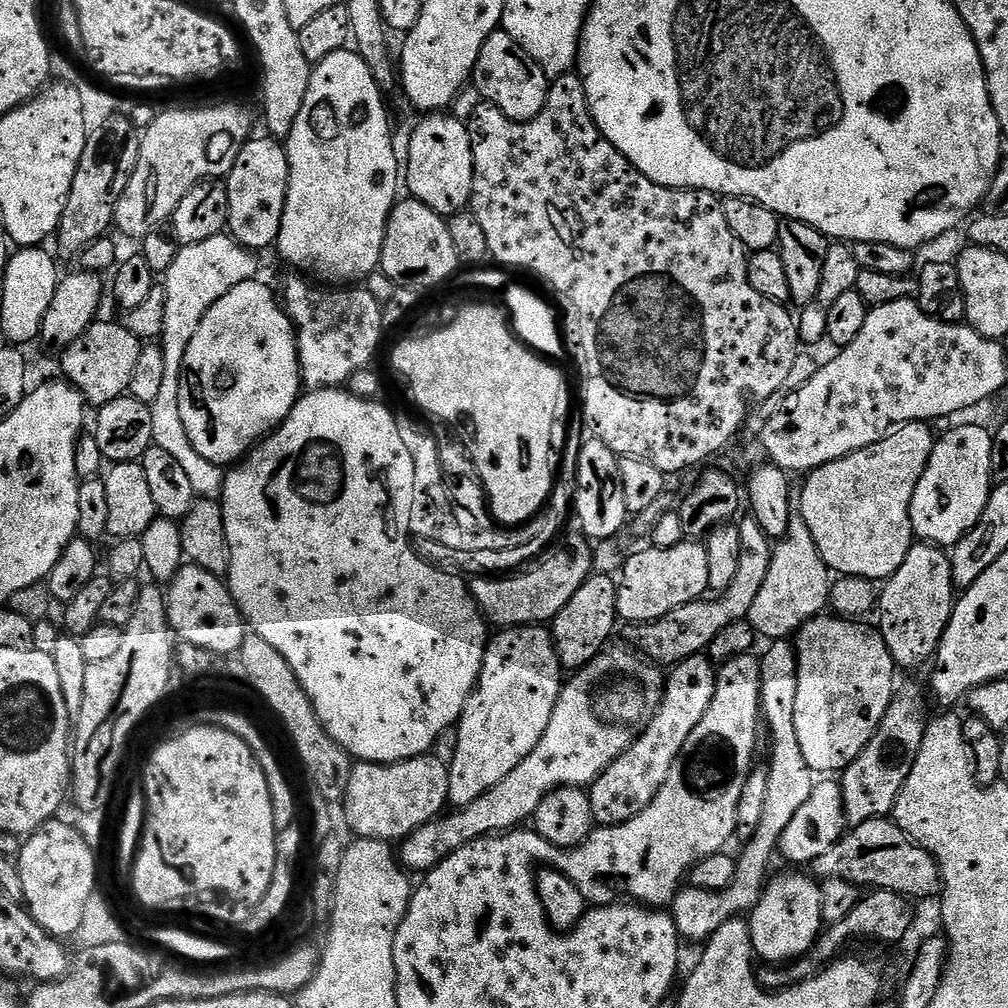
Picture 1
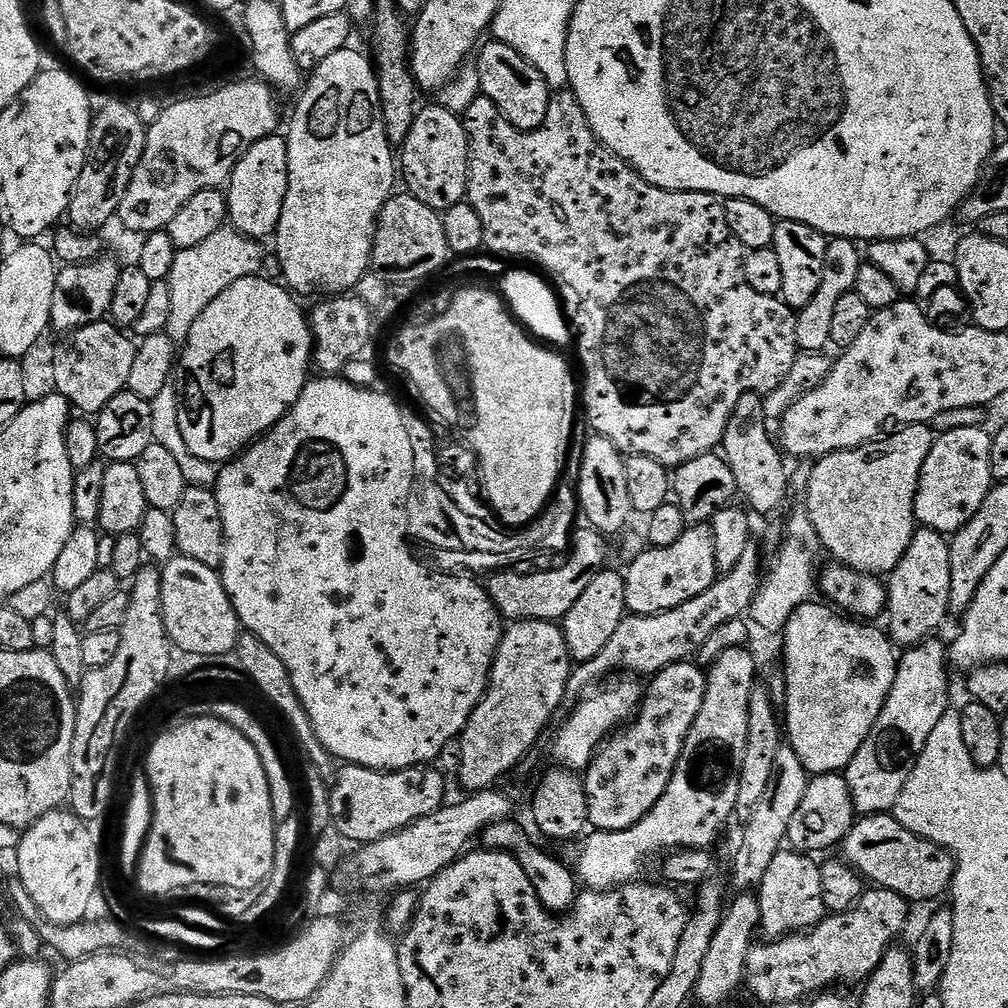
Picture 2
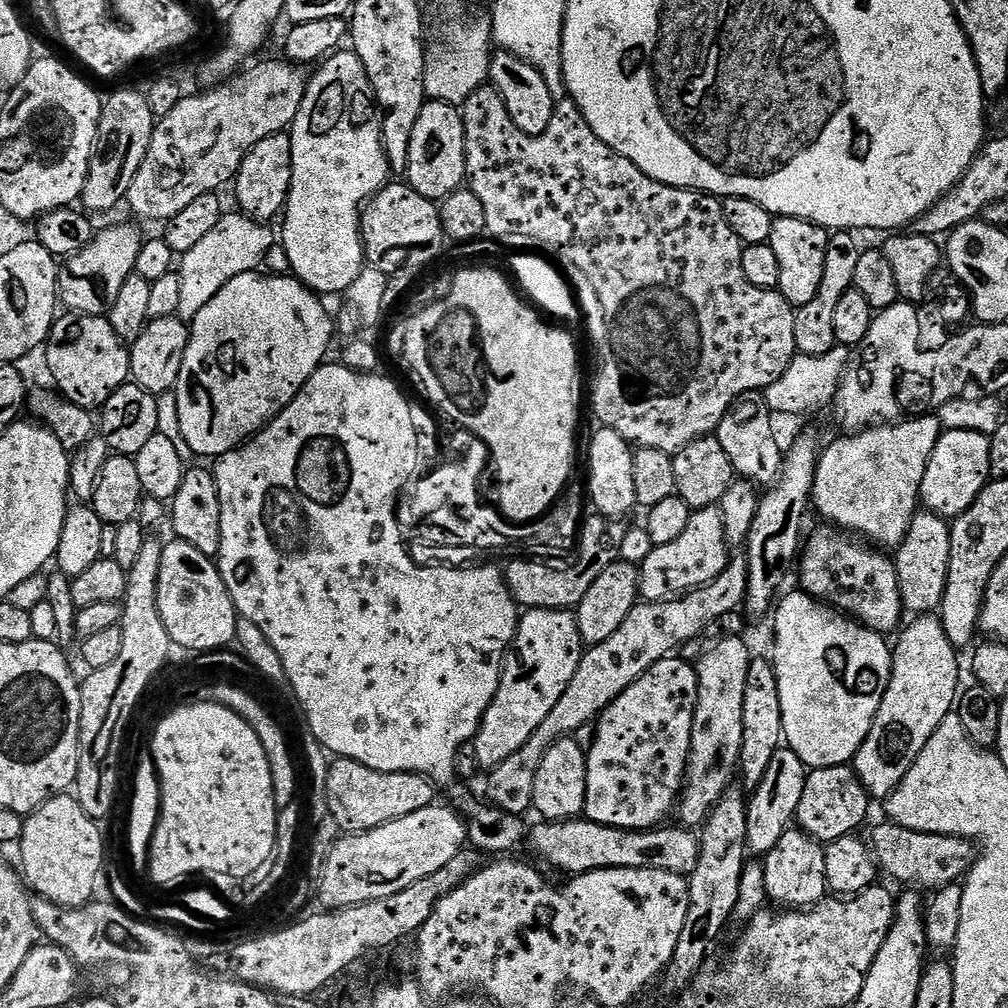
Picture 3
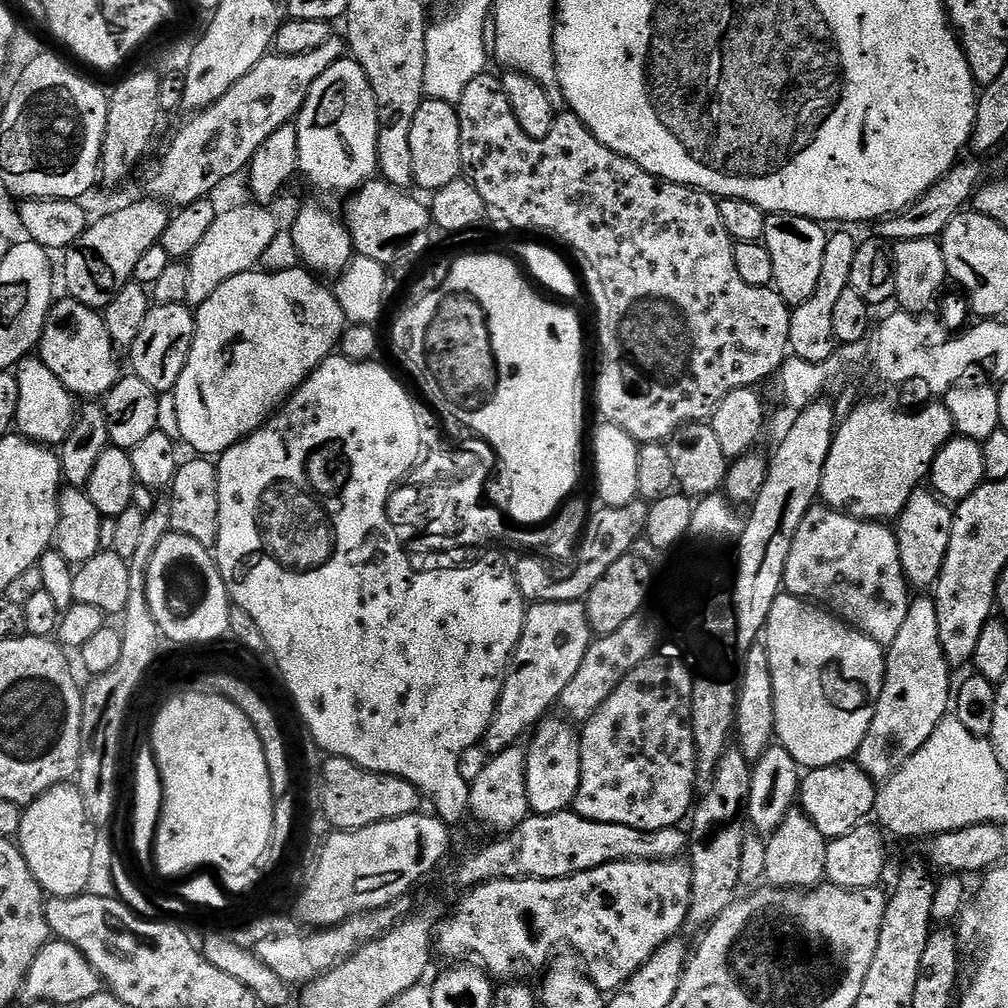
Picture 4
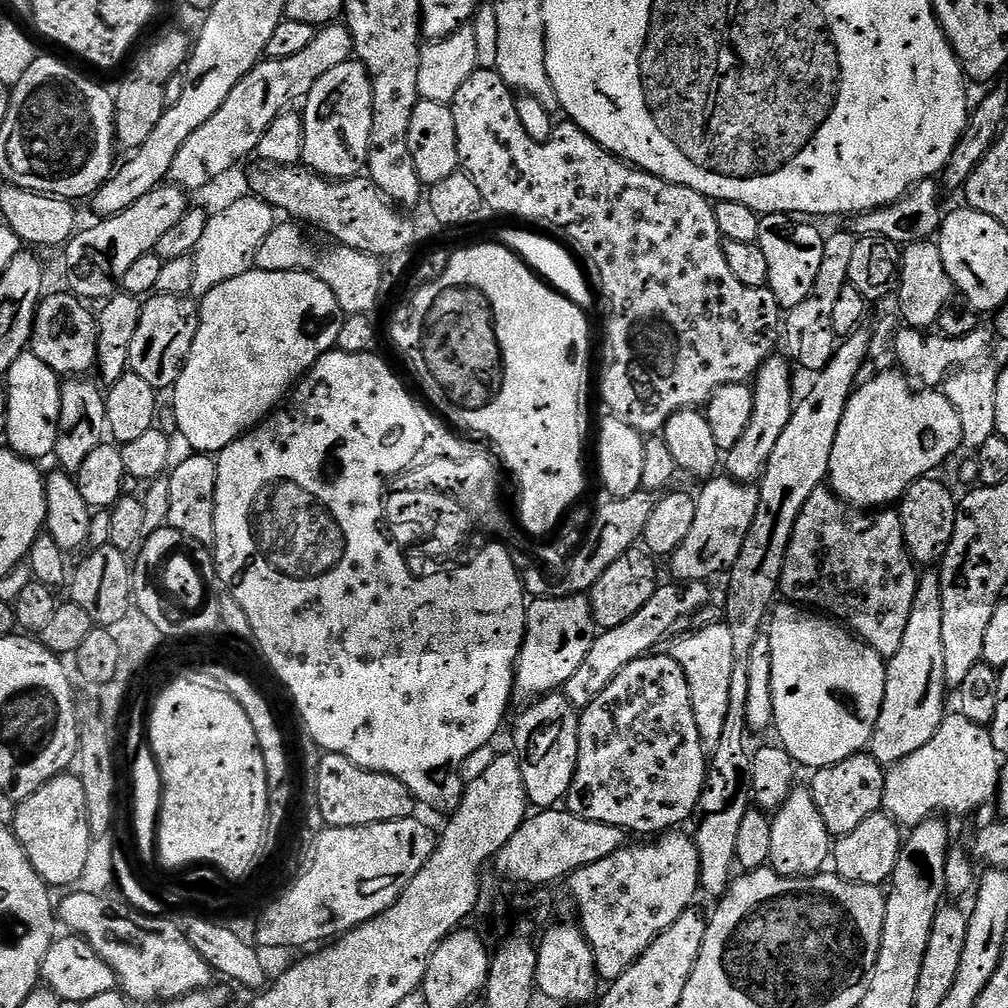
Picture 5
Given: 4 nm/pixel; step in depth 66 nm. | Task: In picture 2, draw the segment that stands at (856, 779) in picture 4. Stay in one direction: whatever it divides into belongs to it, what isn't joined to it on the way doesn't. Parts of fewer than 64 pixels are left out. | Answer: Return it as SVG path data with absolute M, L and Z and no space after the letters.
M822 772L813 775L806 786L806 794L798 805L794 819L790 821L790 830L786 841L789 849L805 854L817 854L827 848L839 845L852 831L858 813L848 785L847 775L840 772Z

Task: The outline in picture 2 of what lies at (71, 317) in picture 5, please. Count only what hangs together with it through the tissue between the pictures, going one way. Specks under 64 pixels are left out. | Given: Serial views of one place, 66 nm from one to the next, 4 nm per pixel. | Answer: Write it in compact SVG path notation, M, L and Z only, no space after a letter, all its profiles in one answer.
M107 319L82 326L61 340L64 341L57 346L56 361L52 364L55 391L65 396L77 413L99 414L110 398L127 389L130 370L134 370L137 341Z

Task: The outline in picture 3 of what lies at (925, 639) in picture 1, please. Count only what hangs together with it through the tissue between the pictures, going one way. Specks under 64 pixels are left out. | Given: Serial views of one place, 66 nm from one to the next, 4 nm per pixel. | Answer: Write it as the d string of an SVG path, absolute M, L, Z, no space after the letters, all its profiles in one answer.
M920 510L912 517L906 538L894 552L898 586L905 613L913 612L911 615L917 618L935 613L939 609L950 570L951 537L951 523L937 512Z

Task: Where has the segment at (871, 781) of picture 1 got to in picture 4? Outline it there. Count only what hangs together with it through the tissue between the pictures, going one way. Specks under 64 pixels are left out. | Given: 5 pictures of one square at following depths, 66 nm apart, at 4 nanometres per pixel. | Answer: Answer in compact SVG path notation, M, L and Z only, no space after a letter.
M928 594L917 596L920 597L917 600L915 597L908 605L906 622L902 625L898 638L894 638L894 642L887 649L882 694L876 707L874 722L870 722L870 730L858 753L860 768L871 780L877 782L891 779L894 774L898 774L898 770L902 770L902 766L906 766L906 762L910 762L910 758L914 758L914 754L918 754L918 750L922 750L930 734L934 734L936 727L949 715L950 701L954 696L954 680L952 684L951 676L953 673L950 671L948 659L944 656L942 642L938 638L936 601Z

